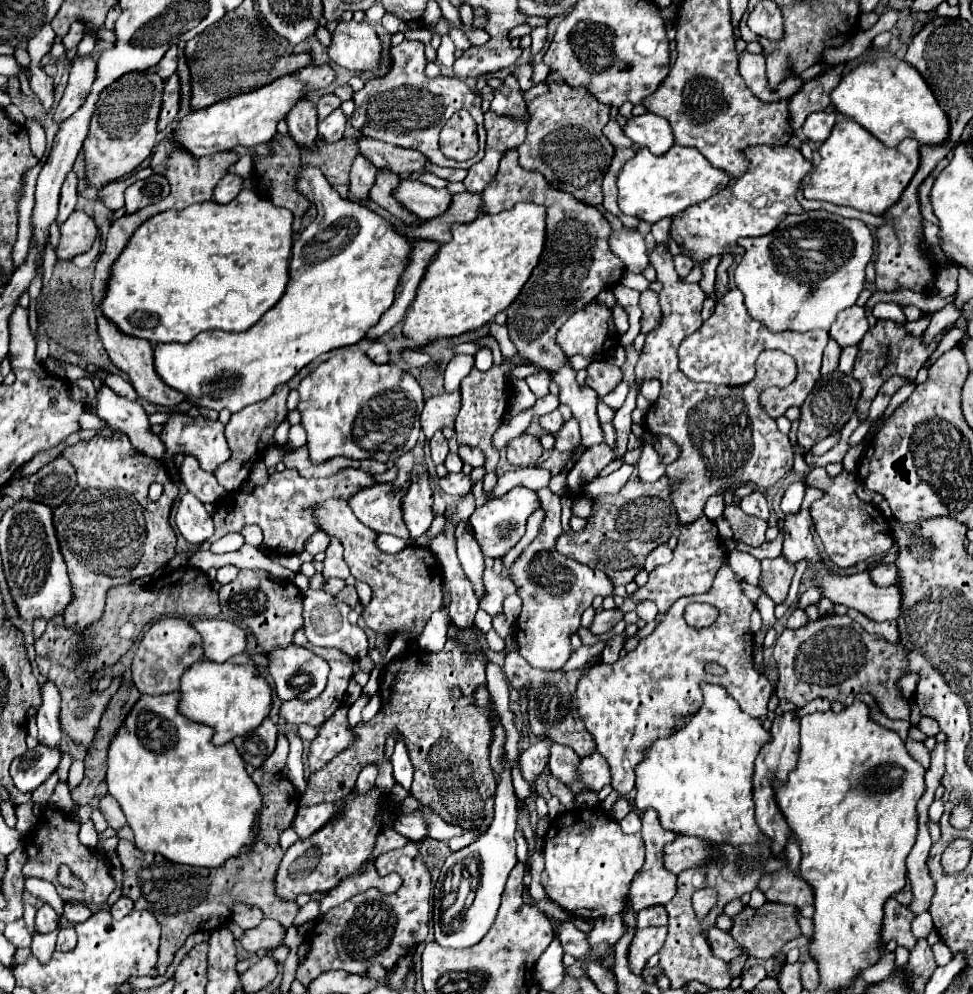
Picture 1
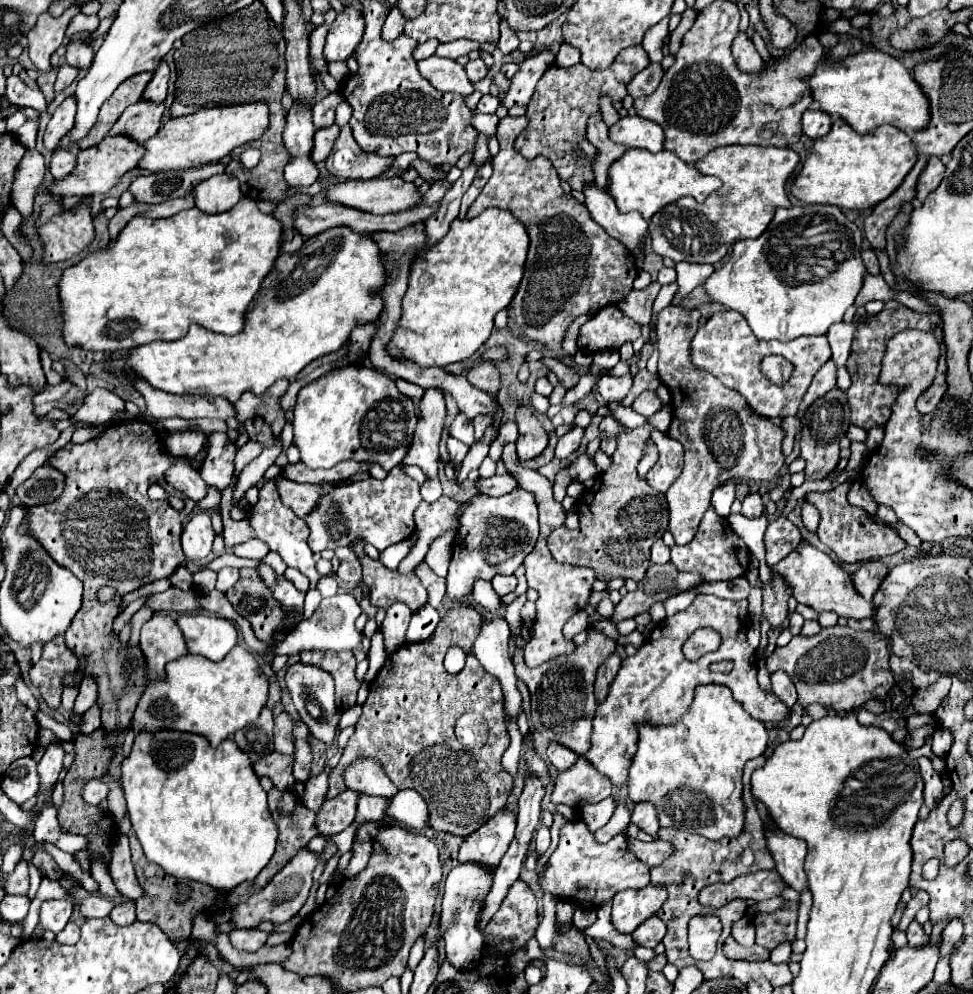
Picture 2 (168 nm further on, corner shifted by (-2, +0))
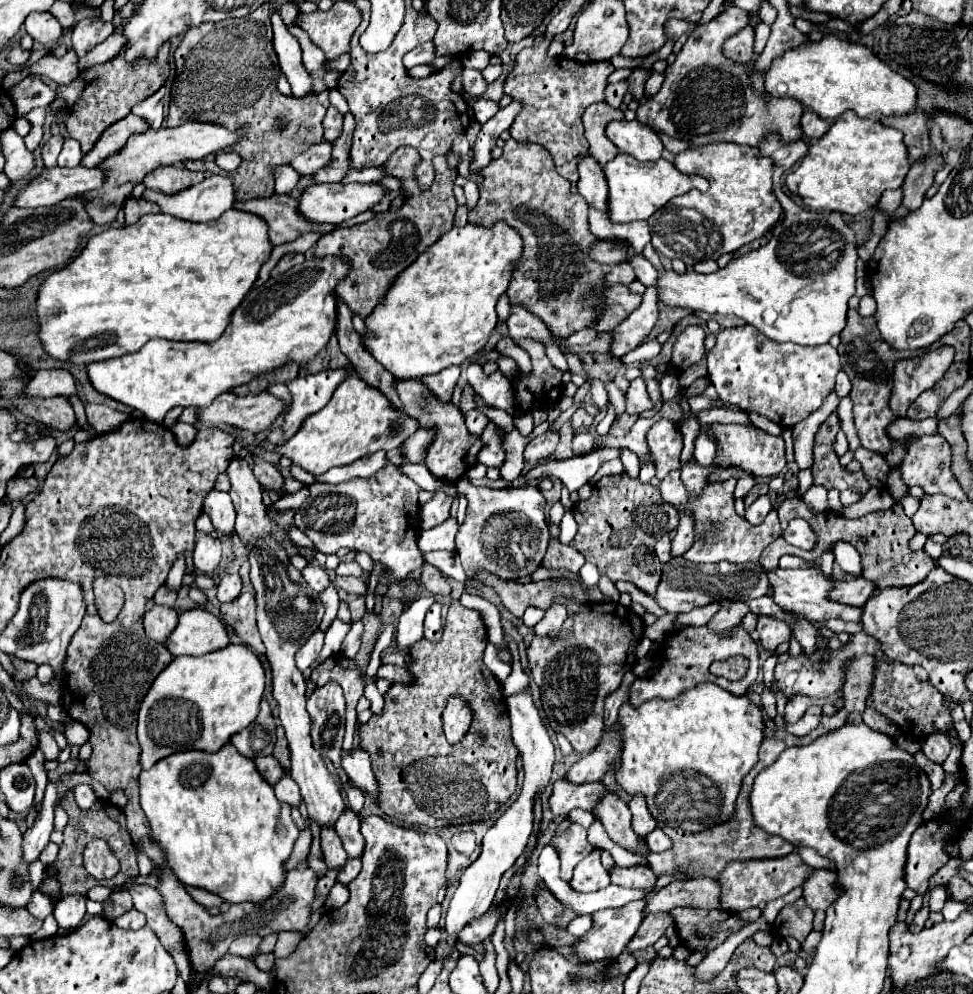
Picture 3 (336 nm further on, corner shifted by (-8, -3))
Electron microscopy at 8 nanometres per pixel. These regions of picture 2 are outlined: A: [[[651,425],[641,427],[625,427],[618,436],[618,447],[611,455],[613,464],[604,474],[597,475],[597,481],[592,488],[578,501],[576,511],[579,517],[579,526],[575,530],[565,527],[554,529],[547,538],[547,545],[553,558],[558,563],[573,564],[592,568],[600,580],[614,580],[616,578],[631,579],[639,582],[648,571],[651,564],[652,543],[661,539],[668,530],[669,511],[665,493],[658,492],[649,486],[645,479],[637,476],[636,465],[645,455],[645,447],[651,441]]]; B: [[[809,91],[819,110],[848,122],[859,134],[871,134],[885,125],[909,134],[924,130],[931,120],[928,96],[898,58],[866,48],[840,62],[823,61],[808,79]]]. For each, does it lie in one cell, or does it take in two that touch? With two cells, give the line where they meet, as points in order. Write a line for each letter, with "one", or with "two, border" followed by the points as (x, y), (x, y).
A: one
B: one

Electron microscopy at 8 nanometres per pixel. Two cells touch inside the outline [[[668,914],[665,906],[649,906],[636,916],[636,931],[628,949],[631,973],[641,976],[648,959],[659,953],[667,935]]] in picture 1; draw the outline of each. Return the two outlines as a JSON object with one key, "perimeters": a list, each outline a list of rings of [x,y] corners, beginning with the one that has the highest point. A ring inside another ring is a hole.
{"perimeters":[[[[649,906],[636,916],[636,929],[667,926],[668,914],[665,906]]],[[[667,926],[637,929],[628,949],[628,963],[631,973],[641,976],[648,959],[659,953],[666,939]]]]}

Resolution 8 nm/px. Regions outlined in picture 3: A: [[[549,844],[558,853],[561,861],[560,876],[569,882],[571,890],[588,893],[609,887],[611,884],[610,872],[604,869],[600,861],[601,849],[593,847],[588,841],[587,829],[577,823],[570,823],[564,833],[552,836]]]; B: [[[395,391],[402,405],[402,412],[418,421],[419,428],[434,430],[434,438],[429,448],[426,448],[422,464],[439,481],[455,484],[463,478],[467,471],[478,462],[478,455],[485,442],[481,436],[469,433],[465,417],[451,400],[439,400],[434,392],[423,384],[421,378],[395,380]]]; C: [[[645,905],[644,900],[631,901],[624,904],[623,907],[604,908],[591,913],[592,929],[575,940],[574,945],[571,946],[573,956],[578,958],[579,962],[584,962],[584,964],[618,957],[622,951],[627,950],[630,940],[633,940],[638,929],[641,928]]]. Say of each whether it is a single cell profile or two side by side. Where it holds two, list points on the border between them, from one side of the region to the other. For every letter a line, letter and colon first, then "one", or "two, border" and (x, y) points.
A: two, border (594, 847), (572, 870), (569, 881)
B: one
C: one

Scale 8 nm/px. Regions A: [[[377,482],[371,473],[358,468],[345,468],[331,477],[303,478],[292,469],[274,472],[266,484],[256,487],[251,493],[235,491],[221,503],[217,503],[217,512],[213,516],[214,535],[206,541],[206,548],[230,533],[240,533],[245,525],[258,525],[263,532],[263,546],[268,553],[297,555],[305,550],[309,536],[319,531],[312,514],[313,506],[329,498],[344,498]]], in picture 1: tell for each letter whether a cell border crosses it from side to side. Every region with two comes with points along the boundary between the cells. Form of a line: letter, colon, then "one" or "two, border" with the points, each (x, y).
A: one

